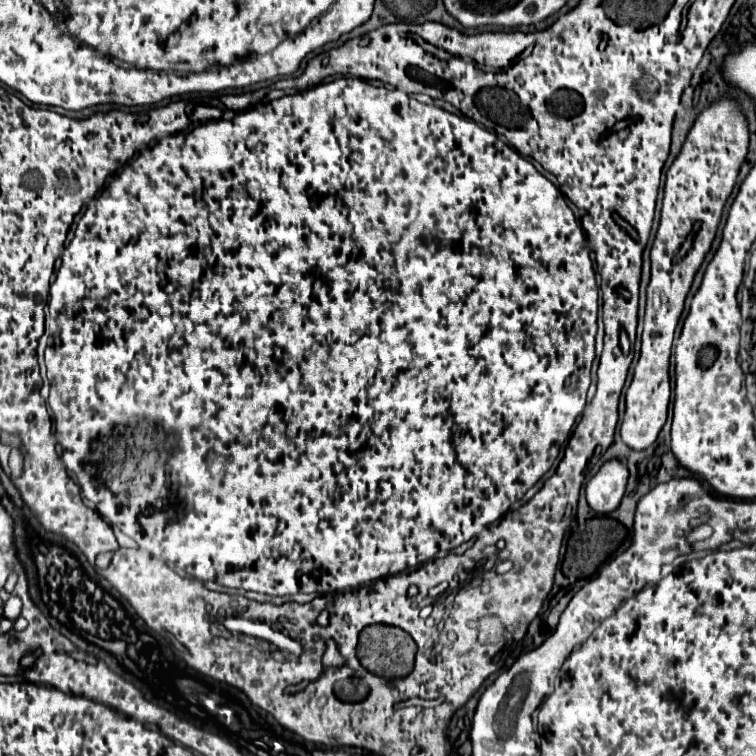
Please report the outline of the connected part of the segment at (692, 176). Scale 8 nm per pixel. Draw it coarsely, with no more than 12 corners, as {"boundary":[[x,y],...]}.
{"boundary":[[722,98],[666,172],[622,442],[650,448],[672,338],[748,152]]}

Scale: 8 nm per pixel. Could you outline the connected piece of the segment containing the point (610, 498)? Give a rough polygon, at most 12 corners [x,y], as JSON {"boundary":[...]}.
{"boundary":[[606,462],[586,484],[586,500],[610,514],[626,492],[628,468]]}

